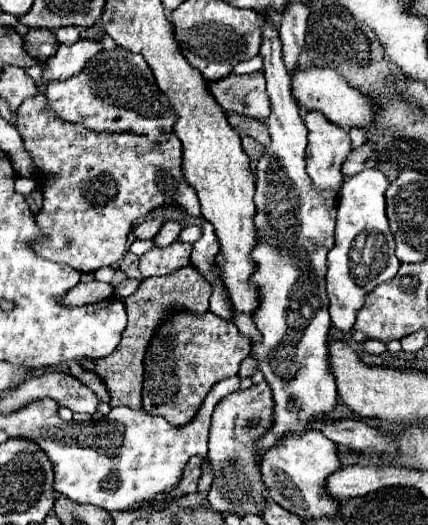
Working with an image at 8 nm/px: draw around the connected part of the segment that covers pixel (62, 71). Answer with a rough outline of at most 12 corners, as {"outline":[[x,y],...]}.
{"outline":[[97,41],[59,45],[41,83],[65,81],[99,53]]}

